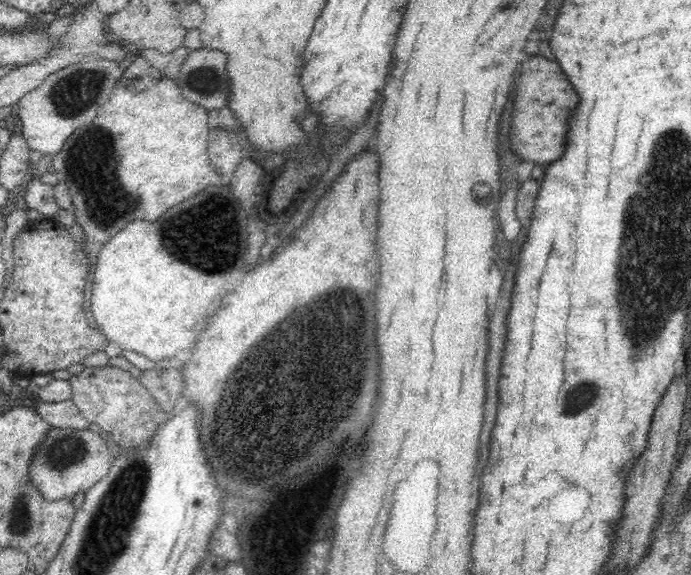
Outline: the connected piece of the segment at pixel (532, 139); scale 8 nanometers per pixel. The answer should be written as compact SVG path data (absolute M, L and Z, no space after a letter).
M542 54L527 56L519 67L514 82L514 102L510 126L510 151L528 162L546 166L564 152L568 132L568 112L577 102L576 93L566 80L558 63Z

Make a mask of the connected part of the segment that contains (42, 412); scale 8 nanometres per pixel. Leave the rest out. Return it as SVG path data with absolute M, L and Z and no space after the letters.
M70 399L56 402L56 404L40 402L35 409L38 417L49 427L72 430L88 430L89 428L89 423Z

